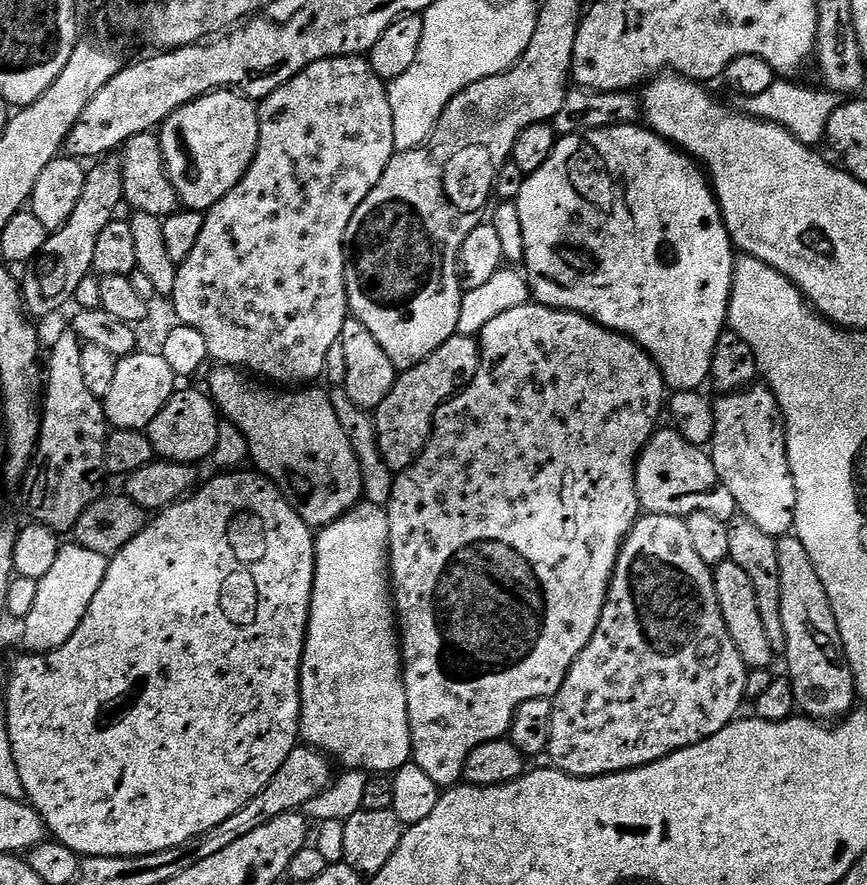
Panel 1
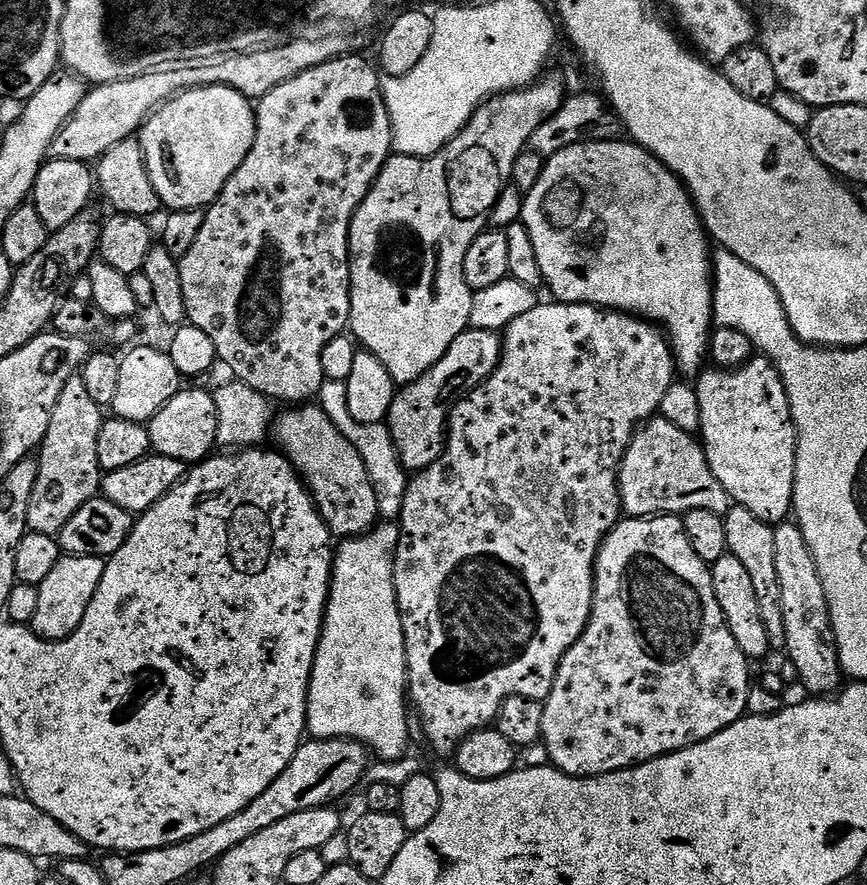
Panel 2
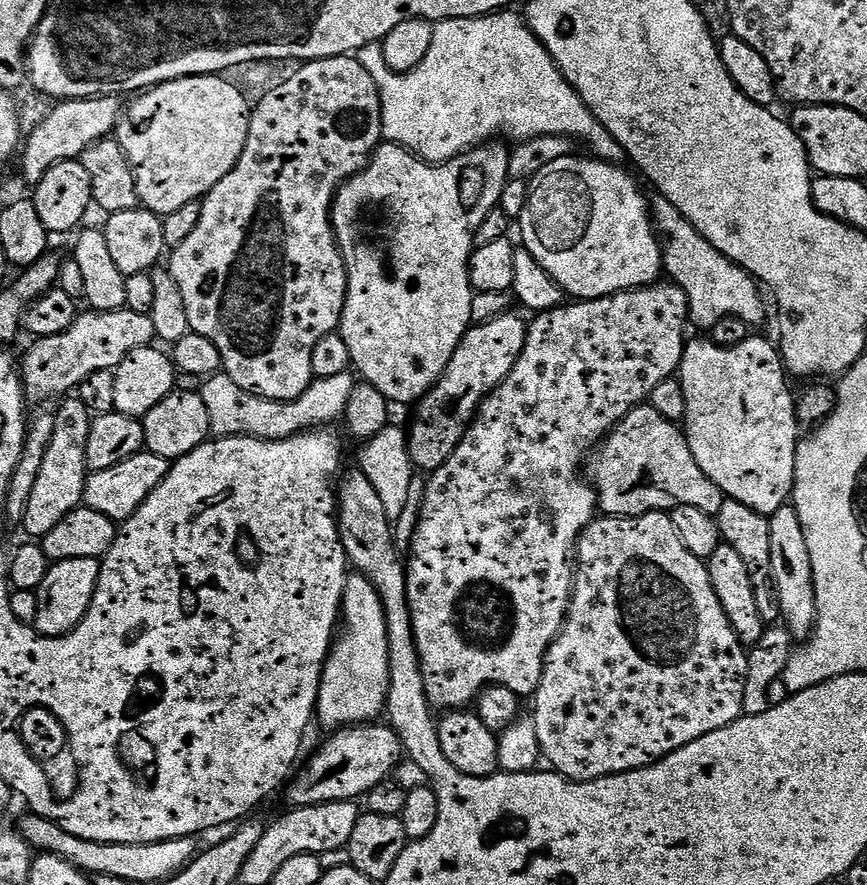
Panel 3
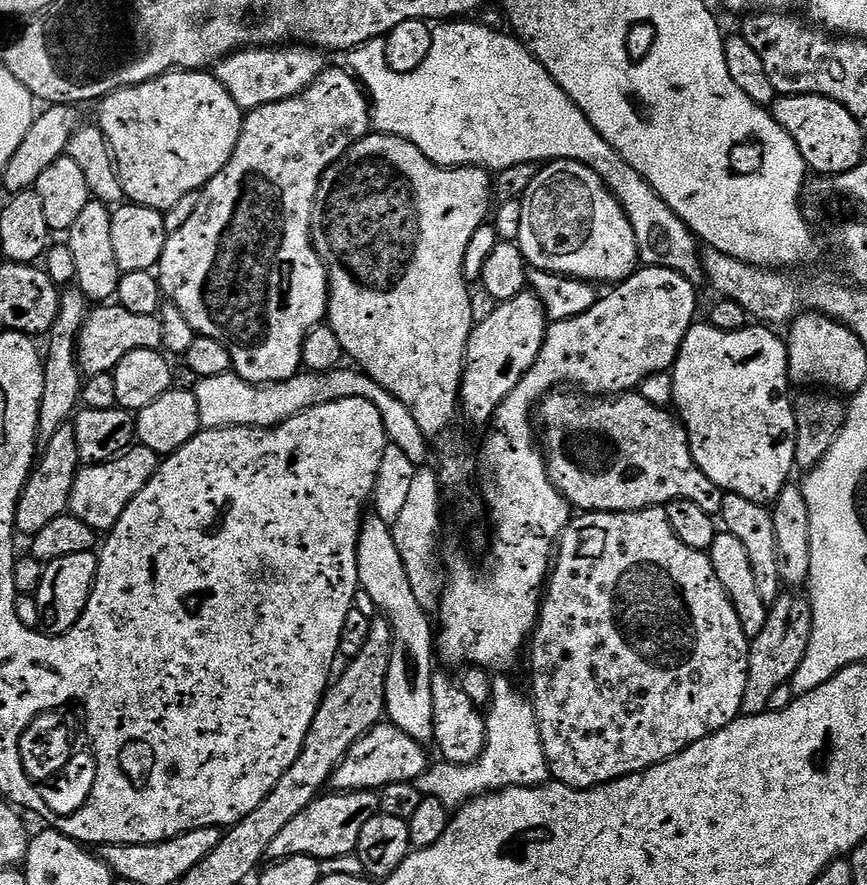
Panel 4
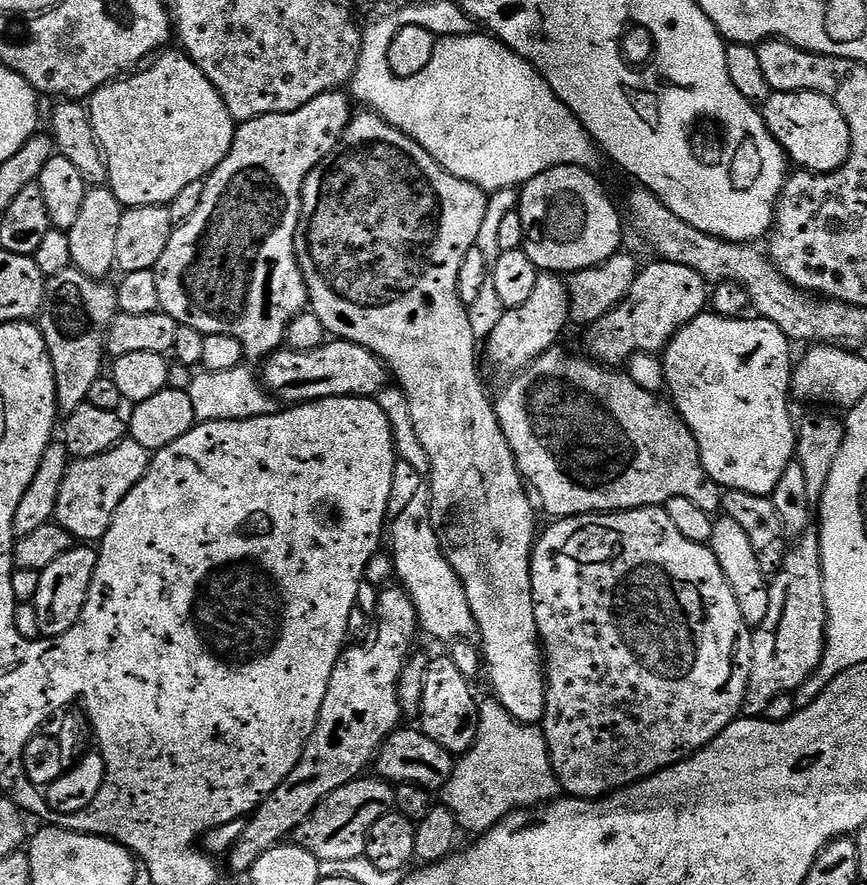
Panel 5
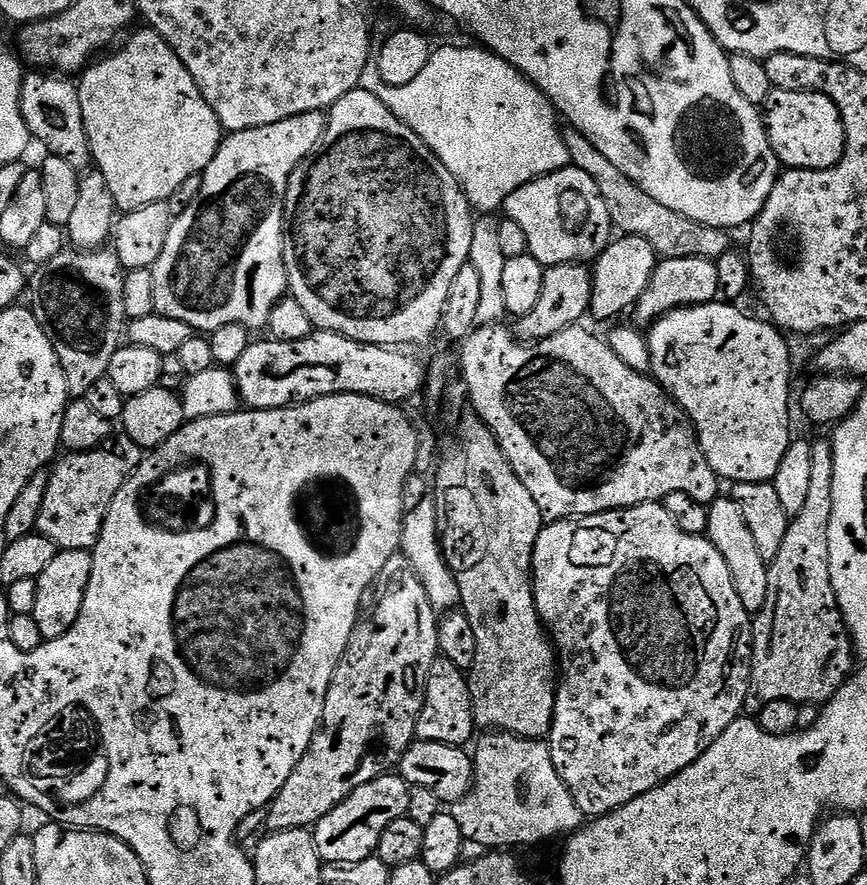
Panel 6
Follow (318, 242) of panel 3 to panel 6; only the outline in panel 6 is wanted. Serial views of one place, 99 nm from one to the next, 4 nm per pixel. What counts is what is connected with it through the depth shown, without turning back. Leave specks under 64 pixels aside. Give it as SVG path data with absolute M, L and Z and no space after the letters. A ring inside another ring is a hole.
M311 112L310 114L298 114L294 118L286 118L282 122L274 122L274 126L258 126L254 130L242 130L225 135L220 142L220 148L214 154L210 166L202 174L202 190L198 190L198 198L181 216L173 219L170 226L170 234L166 234L166 246L162 246L162 254L152 270L154 278L154 306L155 315L175 318L178 322L186 322L197 333L210 334L218 330L218 326L227 324L241 324L250 330L267 329L268 319L277 303L283 300L288 292L288 275L284 265L284 237L286 235L286 221L284 218L284 195L290 182L290 174L302 161L315 153L320 147L320 140L328 129L328 117L324 112Z

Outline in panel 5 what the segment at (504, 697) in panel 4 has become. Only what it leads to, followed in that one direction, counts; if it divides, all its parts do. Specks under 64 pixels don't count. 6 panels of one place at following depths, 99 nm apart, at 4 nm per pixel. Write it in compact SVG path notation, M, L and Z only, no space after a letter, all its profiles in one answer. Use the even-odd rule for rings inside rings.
M487 697L479 703L479 726L476 741L471 750L463 753L452 769L451 778L444 785L441 794L443 807L455 816L457 825L464 831L483 834L498 824L509 813L515 810L528 810L539 807L555 799L560 792L557 776L553 772L549 760L548 747L544 733L535 725L520 724L496 701L495 697Z

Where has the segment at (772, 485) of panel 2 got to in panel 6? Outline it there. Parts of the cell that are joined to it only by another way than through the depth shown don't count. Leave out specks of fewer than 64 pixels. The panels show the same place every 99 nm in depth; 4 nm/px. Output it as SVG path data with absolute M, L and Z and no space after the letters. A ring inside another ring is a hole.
M713 302L711 304L695 304L693 308L675 308L665 316L661 316L655 324L647 329L650 358L652 359L651 375L657 384L663 386L665 392L680 405L680 409L688 415L688 419L696 435L700 437L700 445L706 454L706 462L714 470L721 481L741 484L742 482L770 482L778 474L778 465L786 458L786 450L792 444L794 433L788 429L792 416L788 413L788 395L792 392L792 352L788 349L785 333L767 319L755 320L744 312L739 312L732 302Z

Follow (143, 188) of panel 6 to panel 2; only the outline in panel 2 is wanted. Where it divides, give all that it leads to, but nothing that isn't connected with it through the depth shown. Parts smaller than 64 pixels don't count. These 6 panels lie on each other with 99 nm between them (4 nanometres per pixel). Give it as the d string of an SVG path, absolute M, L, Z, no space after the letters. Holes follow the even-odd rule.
M209 84L207 88L192 88L179 96L173 96L144 121L138 133L150 182L154 182L154 190L161 205L173 212L191 208L207 209L209 204L213 204L222 194L226 182L230 182L230 178L238 170L238 166L246 162L255 137L256 109L253 101L225 84Z

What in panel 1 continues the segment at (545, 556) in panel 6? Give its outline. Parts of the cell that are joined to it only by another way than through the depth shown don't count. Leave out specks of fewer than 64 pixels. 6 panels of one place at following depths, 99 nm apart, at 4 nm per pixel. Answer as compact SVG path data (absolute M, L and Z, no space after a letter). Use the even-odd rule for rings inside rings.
M641 515L632 527L632 533L625 538L624 544L620 547L620 557L612 575L612 584L608 587L608 601L602 610L602 618L590 642L581 650L580 657L569 668L568 677L564 679L563 686L552 700L552 725L547 759L552 759L553 761L549 761L559 771L581 778L627 772L630 768L643 768L645 764L654 764L670 753L678 751L679 748L689 748L692 744L699 744L701 740L718 734L725 726L733 723L738 716L736 711L744 700L744 683L748 680L747 674L749 675L746 665L742 662L720 613L713 569L706 562L702 562L702 558L698 558L698 553L694 551L687 523L678 516Z

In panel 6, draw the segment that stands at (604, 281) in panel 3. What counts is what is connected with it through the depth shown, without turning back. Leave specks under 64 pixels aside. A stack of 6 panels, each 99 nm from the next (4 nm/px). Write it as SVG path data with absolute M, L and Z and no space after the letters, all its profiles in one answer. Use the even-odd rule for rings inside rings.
M571 166L518 186L506 198L502 212L522 226L528 243L527 255L538 258L545 266L595 261L614 236L610 210L606 210L594 178L586 170Z

